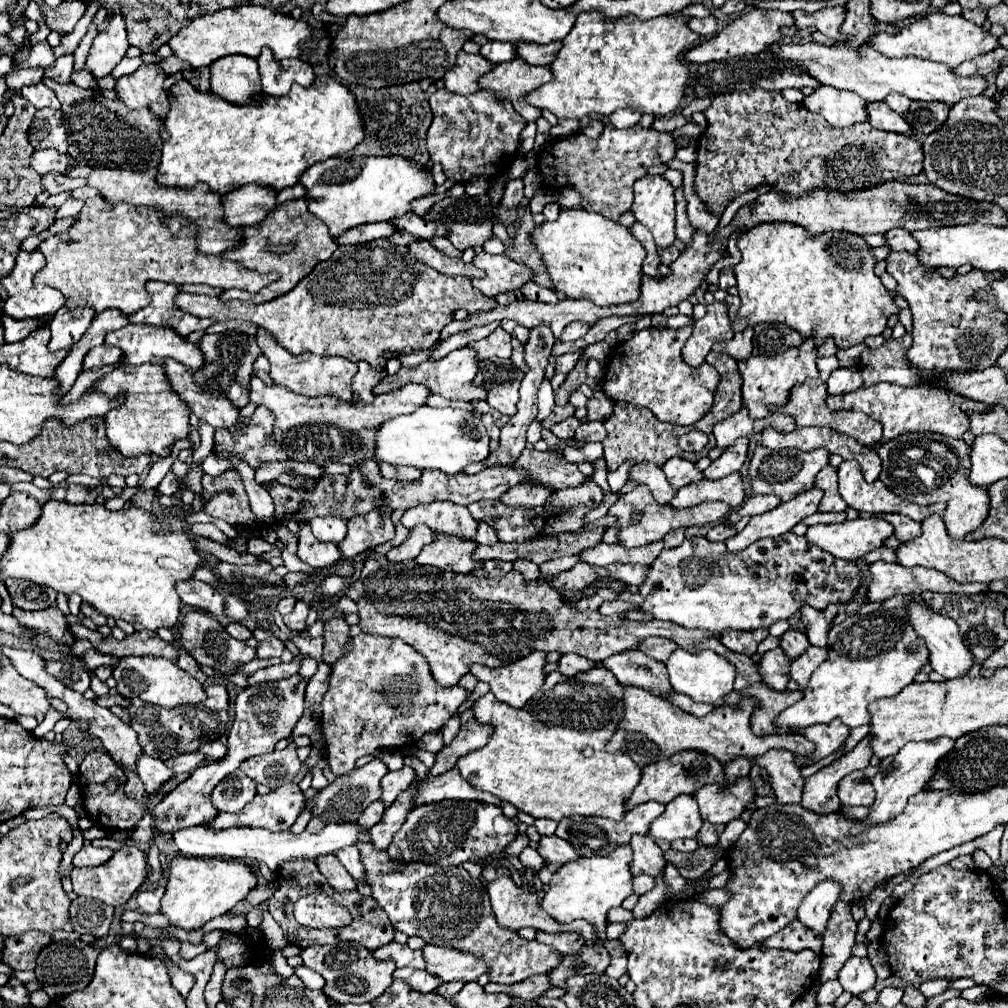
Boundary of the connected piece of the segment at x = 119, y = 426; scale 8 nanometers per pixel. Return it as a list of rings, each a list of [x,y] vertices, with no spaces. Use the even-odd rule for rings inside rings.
[[[141,364],[135,368],[115,368],[111,374],[99,378],[93,386],[109,398],[123,396],[123,404],[105,414],[105,434],[113,450],[125,458],[139,458],[141,454],[167,456],[177,438],[187,438],[189,434],[189,412],[187,404],[171,392],[167,378],[163,378],[163,368],[155,364]]]

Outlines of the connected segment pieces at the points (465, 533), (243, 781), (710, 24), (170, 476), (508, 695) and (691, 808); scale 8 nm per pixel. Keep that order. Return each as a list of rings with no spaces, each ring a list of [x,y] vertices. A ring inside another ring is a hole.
[[[431,502],[409,508],[401,516],[401,524],[407,530],[413,530],[417,524],[429,526],[435,534],[457,536],[457,538],[475,538],[477,520],[465,506],[453,502]]]
[[[235,770],[231,776],[223,778],[213,794],[211,802],[221,812],[239,812],[247,802],[251,802],[257,794],[257,782],[243,774],[241,770]]]
[[[707,16],[707,18],[691,18],[687,22],[687,26],[697,32],[699,36],[711,36],[717,30],[717,18],[715,16]]]
[[[169,470],[163,480],[161,480],[159,486],[157,486],[157,492],[171,496],[171,494],[175,494],[175,492],[177,492],[177,488],[179,488],[179,482],[177,482],[175,474]]]
[[[535,650],[529,656],[499,668],[473,664],[471,674],[477,680],[487,682],[497,700],[513,708],[523,708],[523,704],[541,688],[545,680],[543,666],[545,666],[545,652]]]
[[[677,796],[665,806],[665,812],[651,822],[649,836],[653,840],[677,840],[677,838],[695,838],[703,820],[695,806],[693,796]]]

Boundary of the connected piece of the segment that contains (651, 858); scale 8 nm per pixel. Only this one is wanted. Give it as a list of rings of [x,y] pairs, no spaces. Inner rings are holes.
[[[633,834],[629,846],[633,848],[633,862],[631,862],[631,874],[649,874],[657,876],[665,868],[665,858],[663,850],[649,838],[641,834]]]

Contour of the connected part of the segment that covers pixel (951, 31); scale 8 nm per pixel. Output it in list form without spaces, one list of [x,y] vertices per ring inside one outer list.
[[[933,12],[933,14],[913,22],[911,26],[903,26],[897,34],[885,34],[885,32],[875,34],[871,38],[869,46],[889,58],[917,56],[917,58],[943,62],[949,68],[957,68],[965,60],[971,60],[979,54],[995,50],[999,44],[997,44],[997,38],[993,38],[989,32],[975,26],[973,22],[965,20],[963,16],[949,16],[945,12]]]

